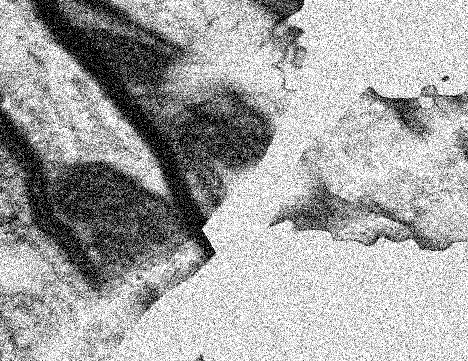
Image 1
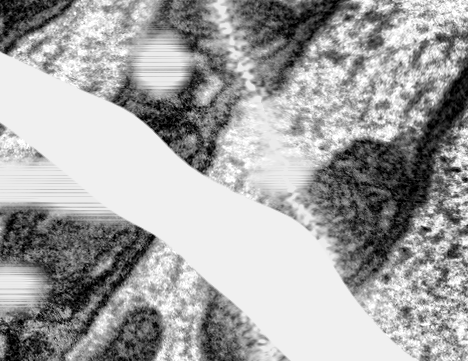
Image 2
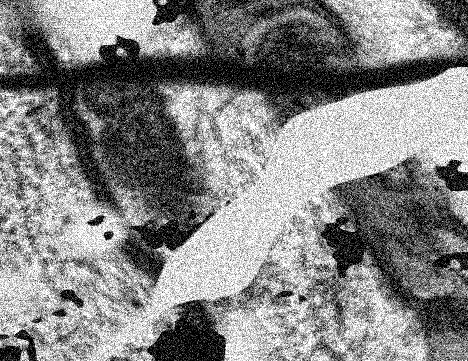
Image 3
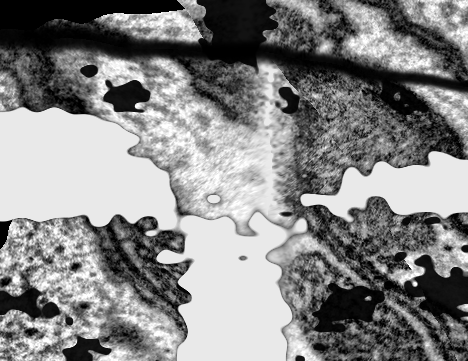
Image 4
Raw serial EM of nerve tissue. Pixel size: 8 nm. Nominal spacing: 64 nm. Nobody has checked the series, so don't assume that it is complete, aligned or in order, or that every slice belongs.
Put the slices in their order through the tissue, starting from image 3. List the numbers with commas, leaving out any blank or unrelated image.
3, 1, 2, 4

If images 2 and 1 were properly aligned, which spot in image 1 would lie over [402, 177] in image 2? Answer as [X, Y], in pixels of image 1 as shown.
[59, 198]

